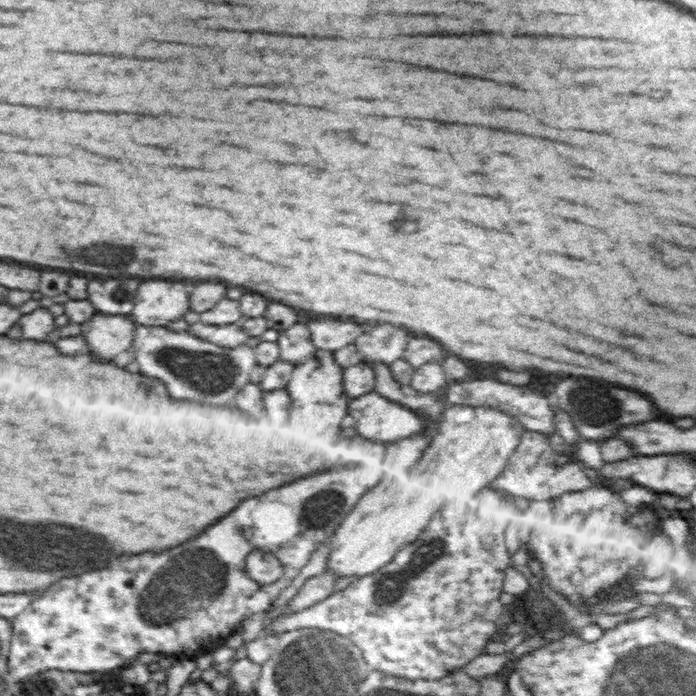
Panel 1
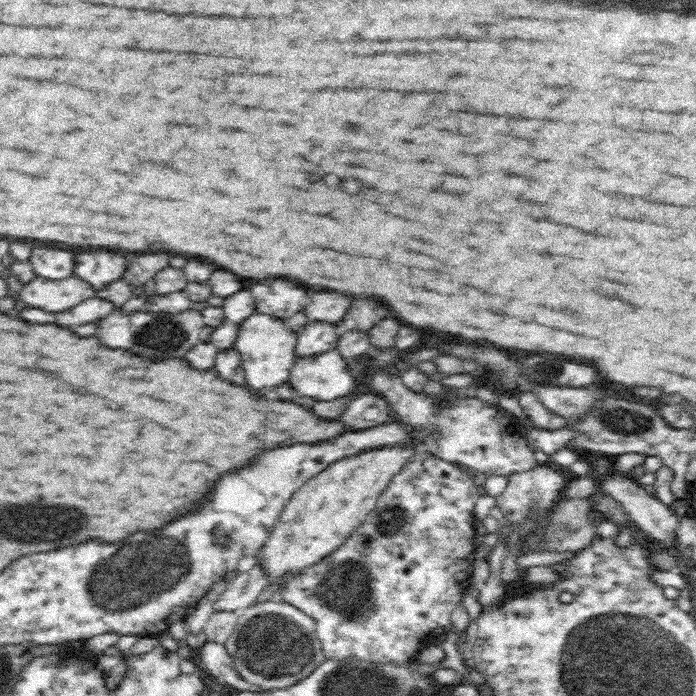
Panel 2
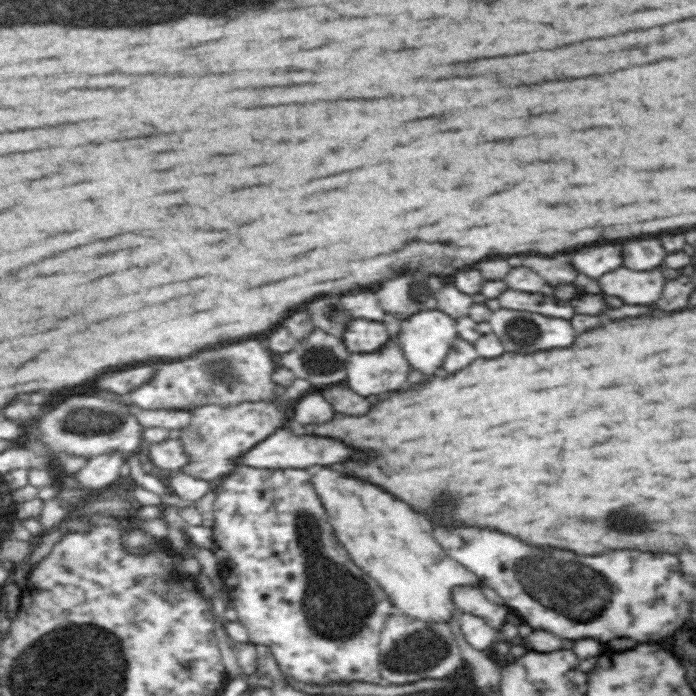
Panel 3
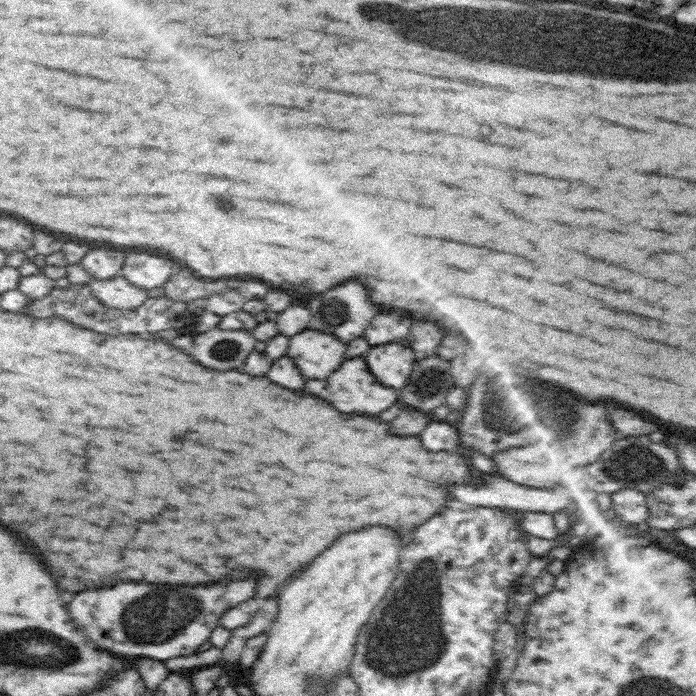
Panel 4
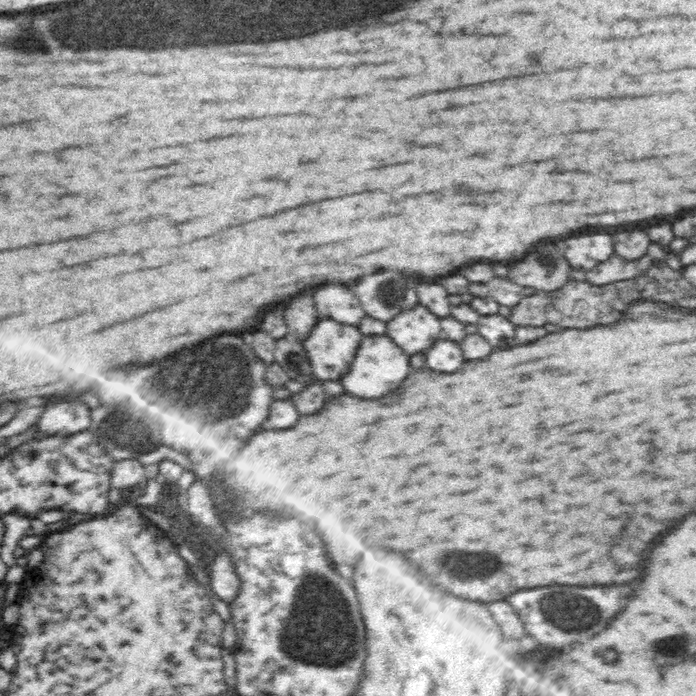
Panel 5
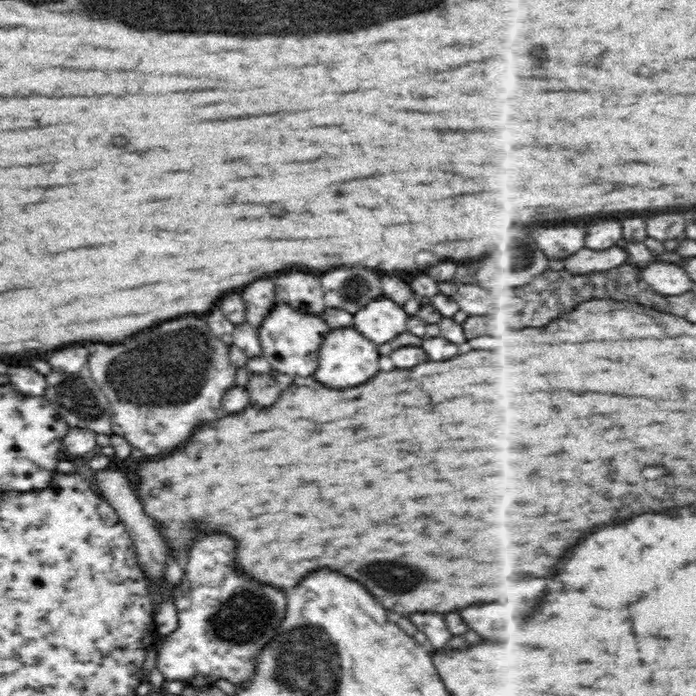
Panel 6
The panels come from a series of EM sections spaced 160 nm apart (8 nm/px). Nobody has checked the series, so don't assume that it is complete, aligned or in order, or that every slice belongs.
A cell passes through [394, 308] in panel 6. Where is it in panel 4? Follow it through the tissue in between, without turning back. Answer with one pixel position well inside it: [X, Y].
[317, 355]

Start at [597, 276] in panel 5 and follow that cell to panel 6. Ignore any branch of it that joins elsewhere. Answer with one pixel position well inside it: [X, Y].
[584, 262]

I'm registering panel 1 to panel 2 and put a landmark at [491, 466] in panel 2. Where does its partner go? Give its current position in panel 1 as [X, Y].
[538, 501]

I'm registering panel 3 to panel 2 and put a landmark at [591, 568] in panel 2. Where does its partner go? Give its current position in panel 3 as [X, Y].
[100, 574]

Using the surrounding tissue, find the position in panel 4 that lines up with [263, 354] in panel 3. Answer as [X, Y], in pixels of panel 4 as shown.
[486, 386]

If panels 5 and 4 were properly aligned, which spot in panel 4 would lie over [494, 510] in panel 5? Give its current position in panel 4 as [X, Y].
[227, 521]

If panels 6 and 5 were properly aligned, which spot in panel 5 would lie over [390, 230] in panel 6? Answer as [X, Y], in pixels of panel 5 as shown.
[422, 227]

